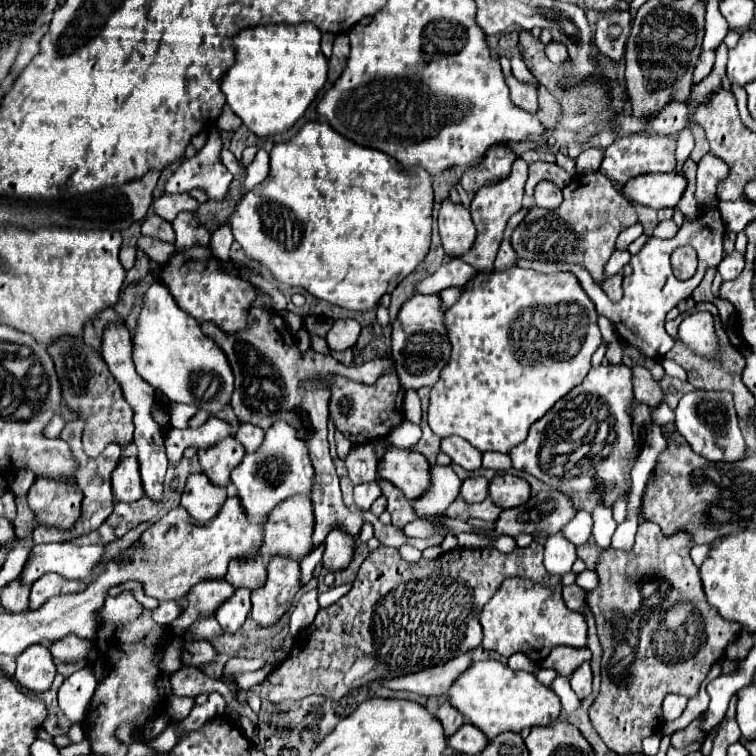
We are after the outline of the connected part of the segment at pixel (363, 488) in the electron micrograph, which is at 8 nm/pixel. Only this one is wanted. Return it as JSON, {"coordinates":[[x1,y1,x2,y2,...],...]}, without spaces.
{"coordinates":[[369,482,369,484,359,484,353,490,353,498,359,510,369,510,369,506,373,504,375,498,381,496,381,488,377,486,377,482]]}

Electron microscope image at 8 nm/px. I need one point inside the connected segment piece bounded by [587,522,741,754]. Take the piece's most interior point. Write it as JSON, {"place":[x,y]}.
{"place":[652,621]}

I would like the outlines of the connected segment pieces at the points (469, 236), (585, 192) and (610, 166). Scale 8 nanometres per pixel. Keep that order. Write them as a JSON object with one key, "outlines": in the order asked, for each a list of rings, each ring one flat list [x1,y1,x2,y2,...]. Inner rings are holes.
{"outlines":[[[445,200,439,210,439,234,447,256,467,254,477,238,477,228,471,220,471,214,461,204]],[[601,172,579,174,569,186,563,188,563,204,555,210,533,206,525,220,515,228,511,236,513,250,519,258,539,262,567,262,581,264,591,278,601,284,605,276,605,264,615,252,617,236,637,222,637,214,631,202,627,202,613,186,613,182]],[[645,132,615,138,615,142,605,150,601,170,611,180,617,180,617,184,625,184,629,178,637,174,645,174,645,172,673,172,675,170,675,140,667,136,645,134]]]}

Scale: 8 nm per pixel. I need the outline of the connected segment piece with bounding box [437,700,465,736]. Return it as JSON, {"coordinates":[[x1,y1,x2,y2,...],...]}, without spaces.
{"coordinates":[[447,700,447,702,443,702,441,704,441,708,437,710,437,718,441,718,441,724,445,726,445,732,447,732,447,736,451,736,451,734,455,734,457,732,457,728,465,722,465,716]]}

